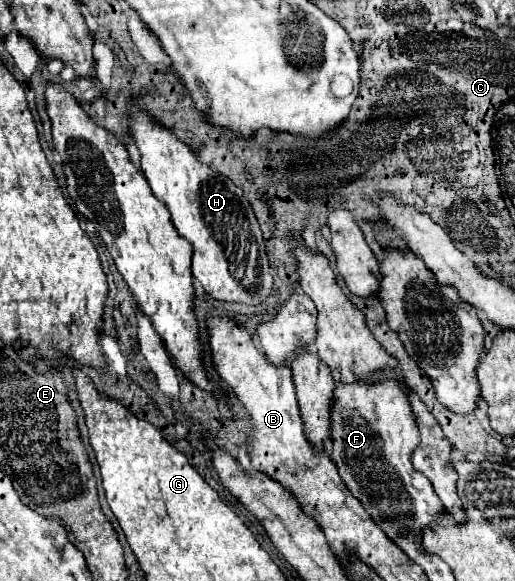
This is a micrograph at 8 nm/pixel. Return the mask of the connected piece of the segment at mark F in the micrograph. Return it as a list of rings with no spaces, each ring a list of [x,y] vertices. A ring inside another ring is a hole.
[[[394,368],[376,370],[368,374],[366,382],[354,384],[342,384],[338,370],[332,370],[332,378],[336,390],[330,408],[330,440],[338,474],[388,536],[406,530],[420,534],[444,506],[434,494],[430,480],[410,464],[420,432],[398,372]],[[384,456],[390,456],[390,460]]]

